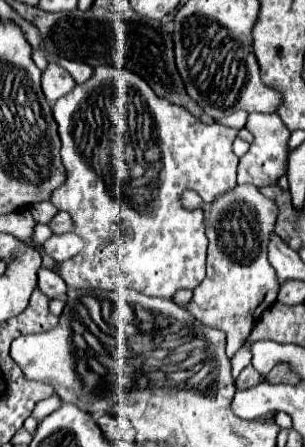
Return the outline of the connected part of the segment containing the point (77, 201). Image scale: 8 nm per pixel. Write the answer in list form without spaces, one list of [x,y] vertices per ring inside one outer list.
[[[95,66],[93,76],[83,82],[77,84],[69,94],[65,94],[63,98],[59,98],[53,106],[53,118],[59,126],[59,138],[61,138],[61,158],[63,164],[69,172],[69,180],[59,186],[53,194],[51,194],[51,204],[57,210],[69,212],[75,224],[75,234],[83,238],[85,248],[61,262],[57,266],[57,274],[65,280],[67,286],[75,288],[75,290],[87,290],[87,288],[103,288],[103,290],[119,290],[119,288],[133,288],[137,292],[143,292],[147,296],[157,296],[157,298],[171,298],[179,288],[189,288],[193,290],[203,278],[205,278],[205,262],[207,262],[207,236],[205,236],[205,212],[203,210],[183,210],[179,204],[179,196],[185,190],[197,190],[199,196],[203,198],[205,204],[211,204],[217,196],[231,192],[233,186],[237,186],[237,164],[239,158],[233,152],[233,140],[237,138],[237,130],[229,128],[229,126],[221,126],[221,124],[203,124],[199,118],[195,118],[191,112],[187,112],[181,106],[175,106],[171,102],[167,102],[165,98],[159,98],[151,86],[135,72],[127,70],[127,68],[115,68],[115,66]]]

